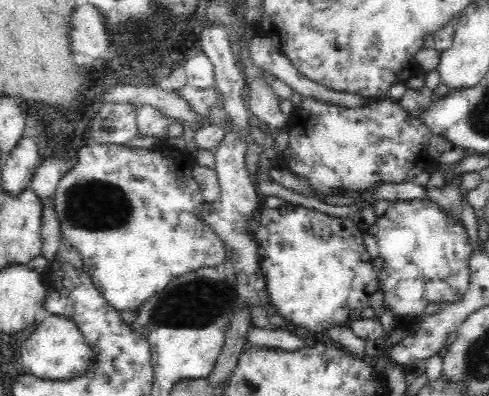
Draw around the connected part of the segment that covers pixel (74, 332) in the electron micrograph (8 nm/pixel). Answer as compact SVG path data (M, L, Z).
M52 313L35 325L20 348L20 364L26 373L44 380L69 379L81 373L92 359L78 327L67 316Z

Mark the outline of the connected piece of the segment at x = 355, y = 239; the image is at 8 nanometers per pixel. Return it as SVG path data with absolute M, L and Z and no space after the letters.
M288 202L276 209L266 207L260 212L258 228L256 228L256 232L254 232L253 236L254 241L256 241L256 249L258 249L257 261L260 264L260 270L262 270L262 274L264 274L266 280L265 294L267 294L267 302L269 302L271 309L281 320L286 322L290 329L294 327L306 328L306 330L312 332L312 334L324 334L324 332L328 332L328 330L334 328L334 326L347 326L348 323L361 319L360 314L362 314L362 310L364 310L366 306L369 306L370 296L372 296L378 288L378 273L374 271L374 267L372 267L372 263L370 262L370 255L368 255L366 249L364 249L364 237L362 237L362 233L363 232L350 218L330 216L318 212L316 209L308 209L301 205Z

